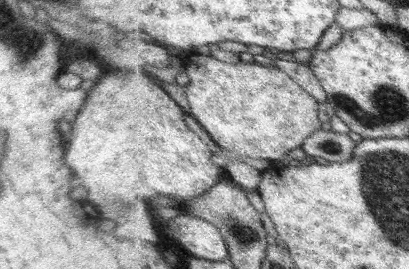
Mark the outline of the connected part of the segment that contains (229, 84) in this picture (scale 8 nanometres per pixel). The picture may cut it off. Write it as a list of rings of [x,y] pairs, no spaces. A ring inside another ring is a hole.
[[[190,54],[186,67],[191,81],[186,85],[185,93],[191,114],[208,130],[211,140],[226,151],[277,162],[286,158],[295,148],[303,148],[306,140],[323,128],[320,120],[322,104],[279,67],[271,68],[241,61],[227,63],[212,55],[200,54]]]

